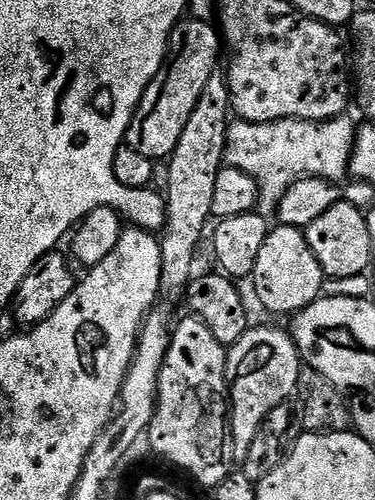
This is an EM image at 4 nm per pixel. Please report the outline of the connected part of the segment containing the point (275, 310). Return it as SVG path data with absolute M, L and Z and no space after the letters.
M278 225L267 233L256 257L252 282L255 297L274 315L293 317L317 301L324 291L324 276L303 228Z

